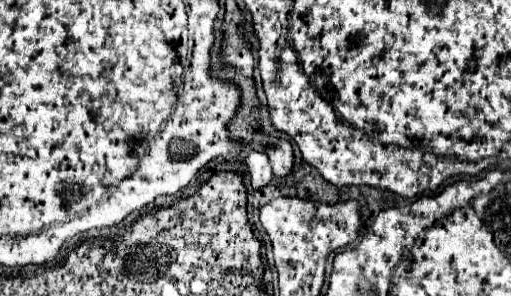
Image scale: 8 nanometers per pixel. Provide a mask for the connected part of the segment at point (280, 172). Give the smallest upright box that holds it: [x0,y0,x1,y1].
[266,140,294,178]

